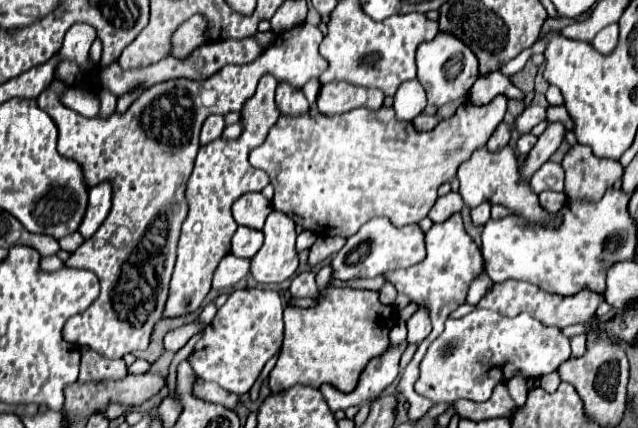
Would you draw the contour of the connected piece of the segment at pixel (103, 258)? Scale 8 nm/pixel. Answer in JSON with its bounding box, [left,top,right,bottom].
[37,22,327,358]

